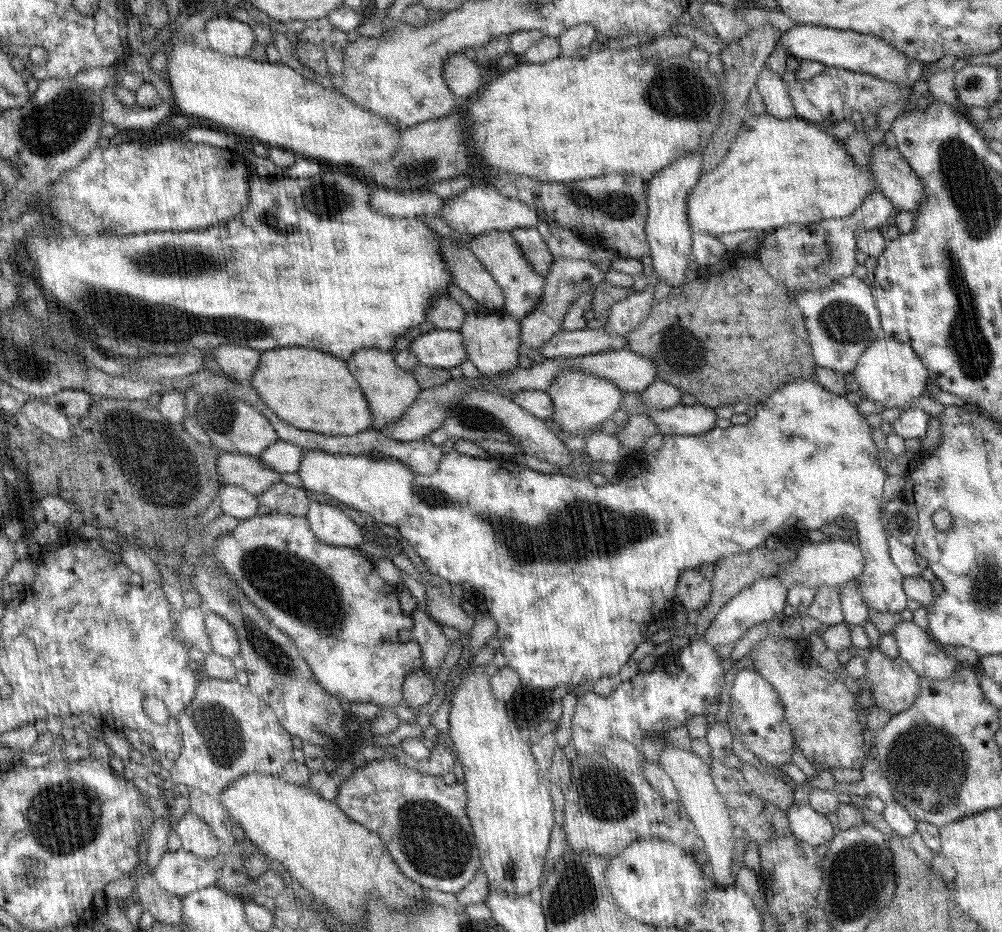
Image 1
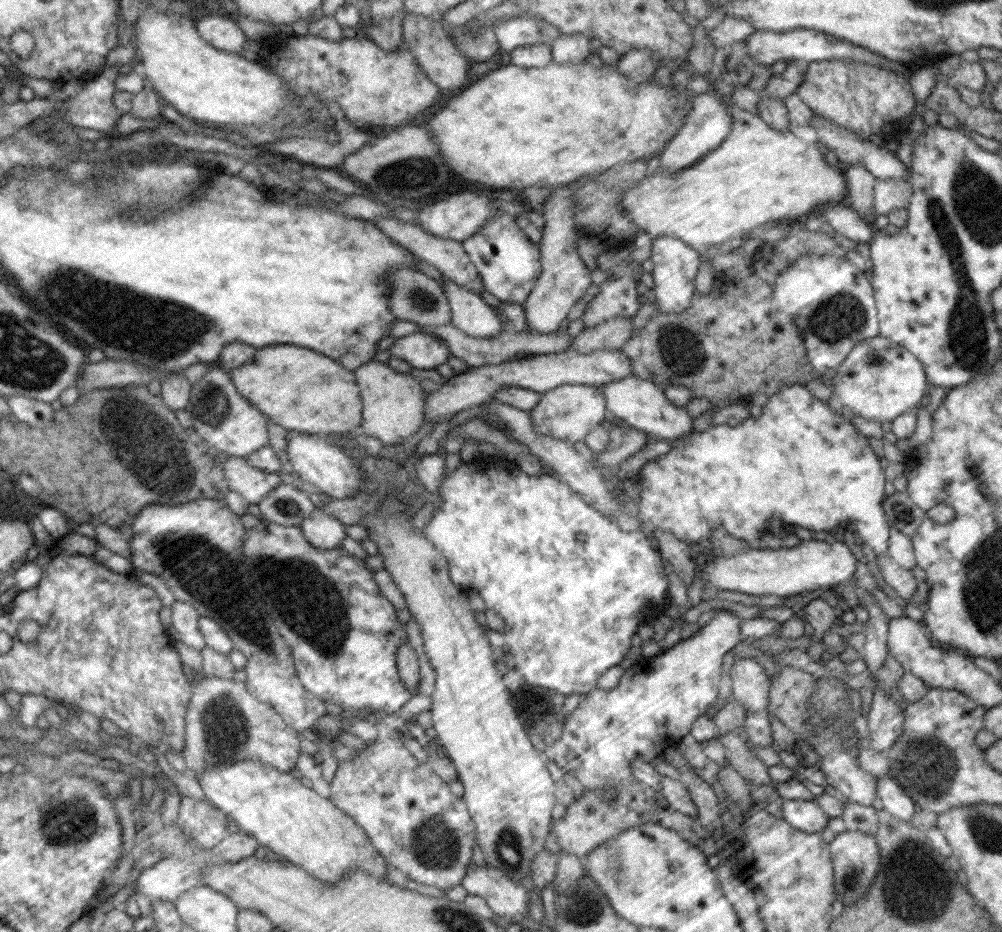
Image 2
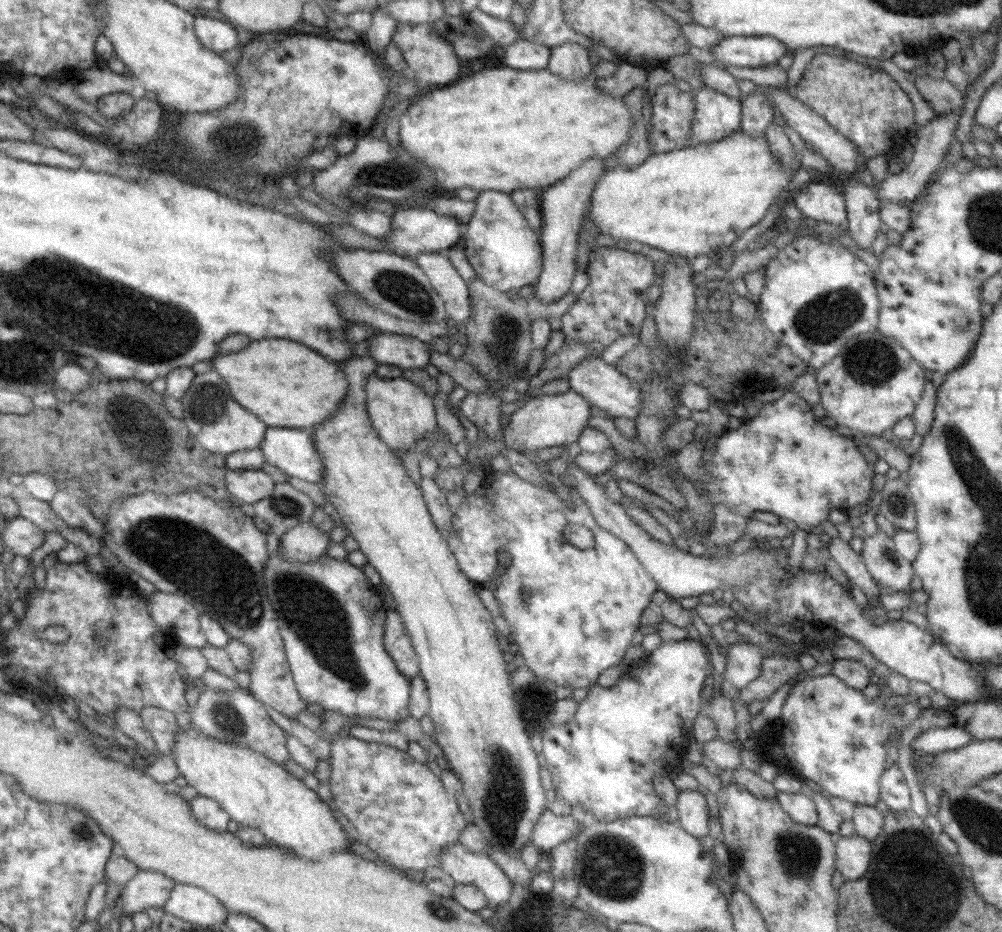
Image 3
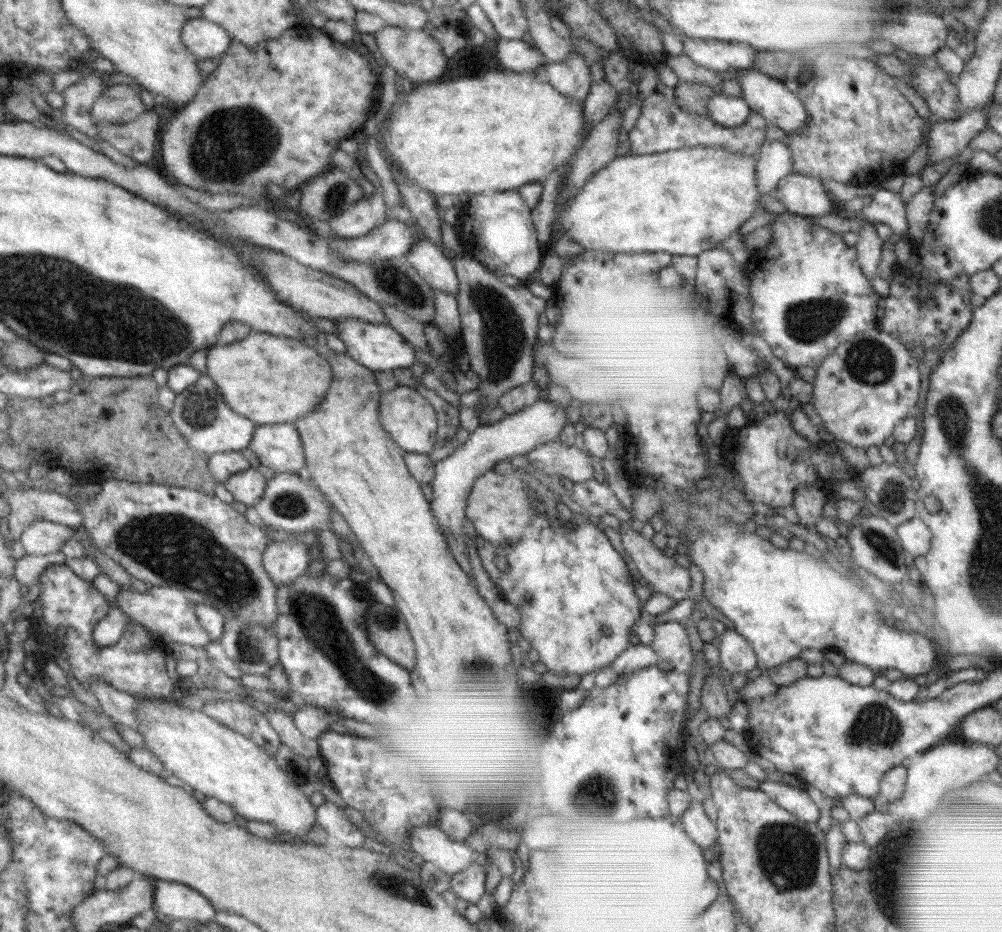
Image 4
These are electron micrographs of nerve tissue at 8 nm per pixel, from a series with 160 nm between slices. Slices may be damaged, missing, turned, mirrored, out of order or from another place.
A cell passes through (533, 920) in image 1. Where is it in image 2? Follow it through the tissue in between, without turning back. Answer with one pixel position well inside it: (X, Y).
(507, 899)

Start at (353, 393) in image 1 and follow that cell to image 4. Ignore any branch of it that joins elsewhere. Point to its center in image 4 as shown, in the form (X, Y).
(271, 379)

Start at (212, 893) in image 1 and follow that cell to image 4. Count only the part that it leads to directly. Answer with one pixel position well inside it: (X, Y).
(178, 901)

